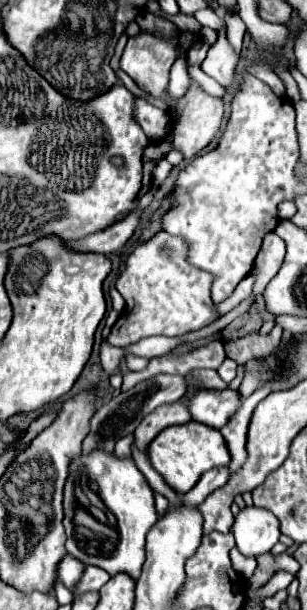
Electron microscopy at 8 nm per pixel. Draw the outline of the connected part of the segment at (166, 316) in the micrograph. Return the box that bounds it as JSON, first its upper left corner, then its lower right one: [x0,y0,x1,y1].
[107,231,215,347]

